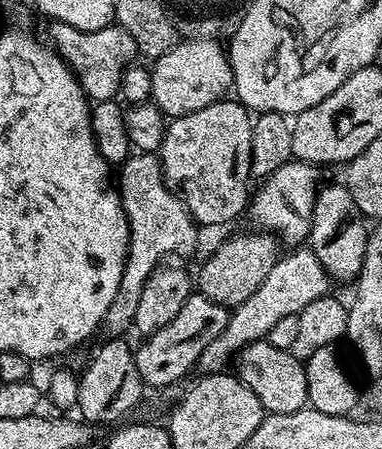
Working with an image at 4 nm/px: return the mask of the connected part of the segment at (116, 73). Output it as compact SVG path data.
M52 22L46 38L67 63L67 67L75 75L76 81L88 97L88 100L100 103L106 99L115 99L119 95L121 77L125 68L132 66L136 58L133 37L123 27L112 25L96 31L78 31L73 25Z

